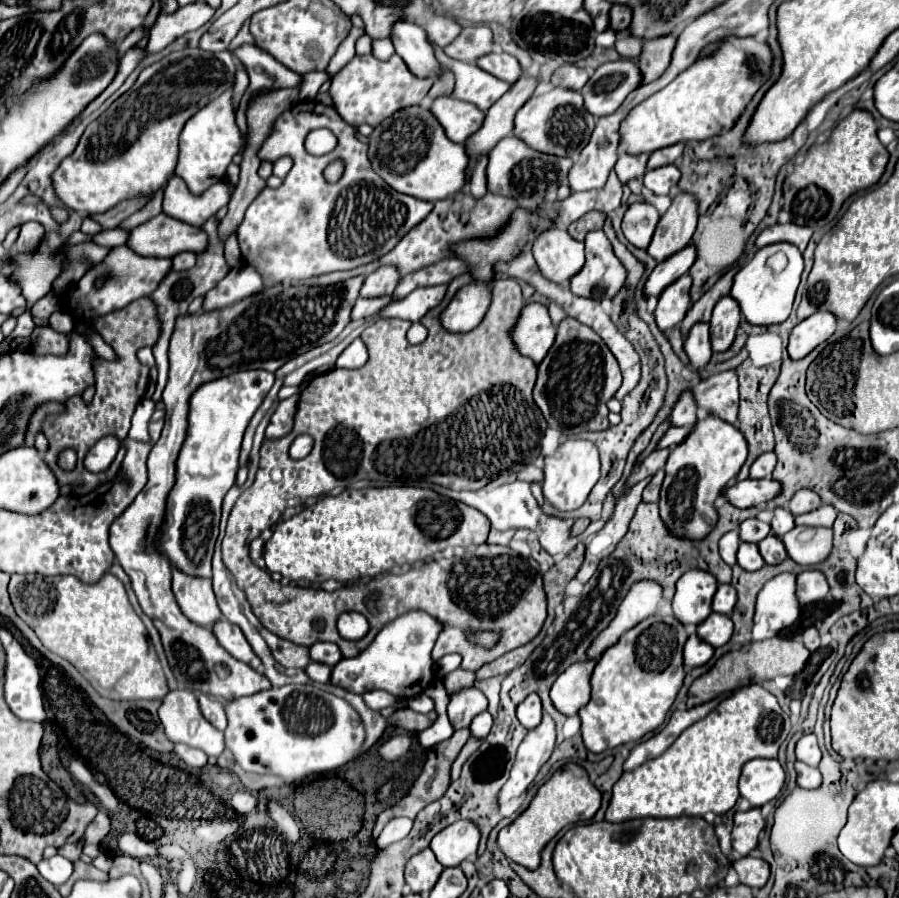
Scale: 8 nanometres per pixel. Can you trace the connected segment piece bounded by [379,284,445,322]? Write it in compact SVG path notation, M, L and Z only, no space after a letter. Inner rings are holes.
M423 286L415 288L407 298L389 304L379 312L379 318L401 318L409 322L419 322L429 308L437 306L445 296L445 286Z

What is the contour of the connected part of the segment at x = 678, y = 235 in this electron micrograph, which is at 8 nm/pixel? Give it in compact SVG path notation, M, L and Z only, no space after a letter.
M679 190L673 196L669 210L659 218L651 244L647 248L647 252L657 262L669 258L669 254L675 254L677 250L689 244L699 218L697 204L697 196L689 192Z

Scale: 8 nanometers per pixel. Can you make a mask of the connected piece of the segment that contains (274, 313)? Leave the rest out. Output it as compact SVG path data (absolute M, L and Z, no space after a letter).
M353 276L335 286L269 284L259 294L247 296L233 306L185 314L175 322L175 330L169 340L169 382L163 390L167 410L165 428L147 458L149 480L141 494L137 494L135 502L113 520L109 528L109 544L121 568L129 574L131 588L143 612L153 620L161 634L167 660L179 688L197 688L203 694L225 700L237 700L271 688L271 682L263 674L225 652L209 628L193 626L193 622L181 614L171 592L171 566L157 554L157 550L153 550L153 546L149 546L153 526L161 522L165 494L169 494L169 486L173 486L173 458L177 458L177 450L181 450L181 442L185 440L189 394L193 394L193 388L233 372L253 368L275 372L287 360L331 342L349 324L363 280L365 276Z

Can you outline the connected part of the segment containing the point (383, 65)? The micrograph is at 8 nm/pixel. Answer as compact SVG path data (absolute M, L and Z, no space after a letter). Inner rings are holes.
M393 54L385 62L373 56L353 56L353 60L339 74L331 78L329 96L333 100L335 110L347 124L377 126L377 122L381 122L381 118L387 118L389 114L405 106L421 104L431 84L433 84L433 78L415 76L397 54Z

